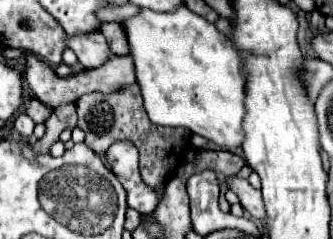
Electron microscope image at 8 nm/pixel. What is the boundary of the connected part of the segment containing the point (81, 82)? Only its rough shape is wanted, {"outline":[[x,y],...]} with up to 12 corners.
{"outline":[[35,55],[23,77],[41,103],[59,107],[91,91],[115,93],[137,81],[131,55],[101,69],[57,77]]}

